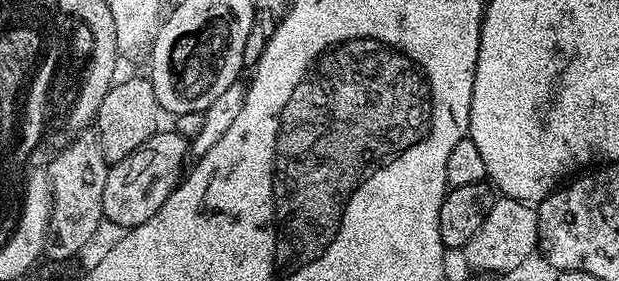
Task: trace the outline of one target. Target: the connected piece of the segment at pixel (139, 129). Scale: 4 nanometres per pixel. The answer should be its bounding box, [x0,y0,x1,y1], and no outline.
[96,76,161,163]

